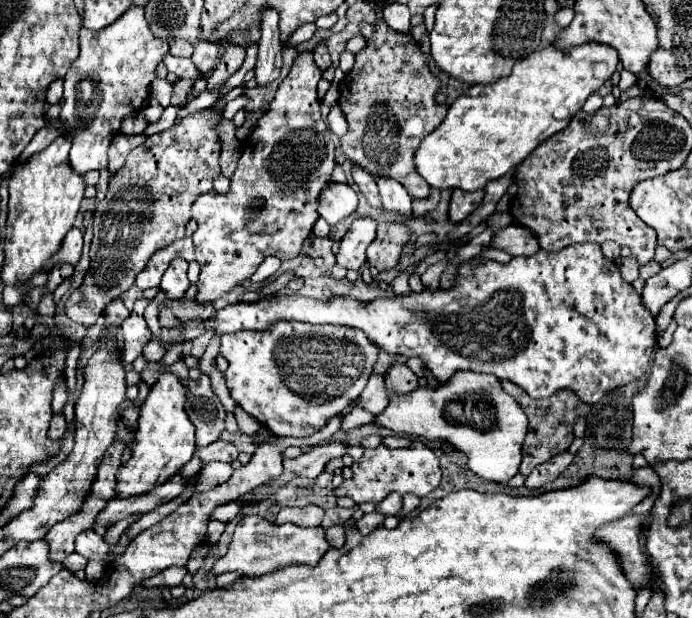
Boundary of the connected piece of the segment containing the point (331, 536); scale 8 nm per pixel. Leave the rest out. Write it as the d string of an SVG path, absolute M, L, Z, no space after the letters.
M335 525L326 530L326 537L331 548L341 548L345 544L345 529L341 525Z

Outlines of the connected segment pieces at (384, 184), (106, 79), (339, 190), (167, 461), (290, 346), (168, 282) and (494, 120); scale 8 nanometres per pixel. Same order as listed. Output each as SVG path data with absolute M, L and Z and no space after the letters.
M379 177L377 185L379 185L379 191L381 191L383 209L399 213L399 215L405 215L405 217L411 215L411 201L413 199L403 189L403 185L399 185L397 181L387 181L385 177Z
M131 5L119 21L107 29L81 29L81 55L73 61L65 75L65 103L61 119L67 123L71 139L71 167L85 175L93 169L107 169L107 149L111 139L119 133L121 121L141 109L149 99L155 69L169 53L165 39L155 37L145 19L143 5Z
M333 181L325 185L319 199L319 215L329 225L335 225L337 221L355 213L355 209L357 209L357 193L349 185L341 185Z
M167 371L151 387L145 403L141 405L141 417L139 417L139 429L135 435L133 455L117 471L117 487L115 487L117 499L127 499L127 497L149 493L163 481L177 475L181 467L193 457L195 427L183 409L185 397L187 397L187 389L183 389L181 379Z
M277 323L277 329L223 335L221 355L229 361L225 377L237 405L279 437L309 437L323 429L333 415L361 395L377 361L377 347L363 331L353 327L299 323L299 331L295 331L297 327L293 325L295 323Z
M175 259L175 261L169 265L169 269L163 273L161 291L163 291L165 297L171 299L171 301L183 301L187 289L189 289L187 261Z
M587 43L575 49L559 51L553 45L543 47L531 57L525 57L515 63L511 75L501 77L491 85L471 85L447 111L445 121L429 133L419 149L415 151L415 171L433 187L433 189L463 189L475 191L483 189L489 181L499 179L511 167L519 165L539 143L549 139L553 133L563 131L571 119L581 111L589 95L593 95L607 79L611 79L617 69L619 57L613 47L603 43Z

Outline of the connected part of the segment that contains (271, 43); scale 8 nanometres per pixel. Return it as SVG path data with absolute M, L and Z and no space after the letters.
M267 9L263 13L261 25L261 41L259 41L259 57L255 65L255 81L259 85L269 85L279 77L281 71L281 41L279 41L279 15L275 9Z

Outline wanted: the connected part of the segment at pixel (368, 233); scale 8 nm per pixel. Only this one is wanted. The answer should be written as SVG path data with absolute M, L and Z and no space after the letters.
M369 217L353 221L351 229L341 239L337 265L345 269L359 269L365 263L365 249L375 239L375 229L377 229L377 223Z

